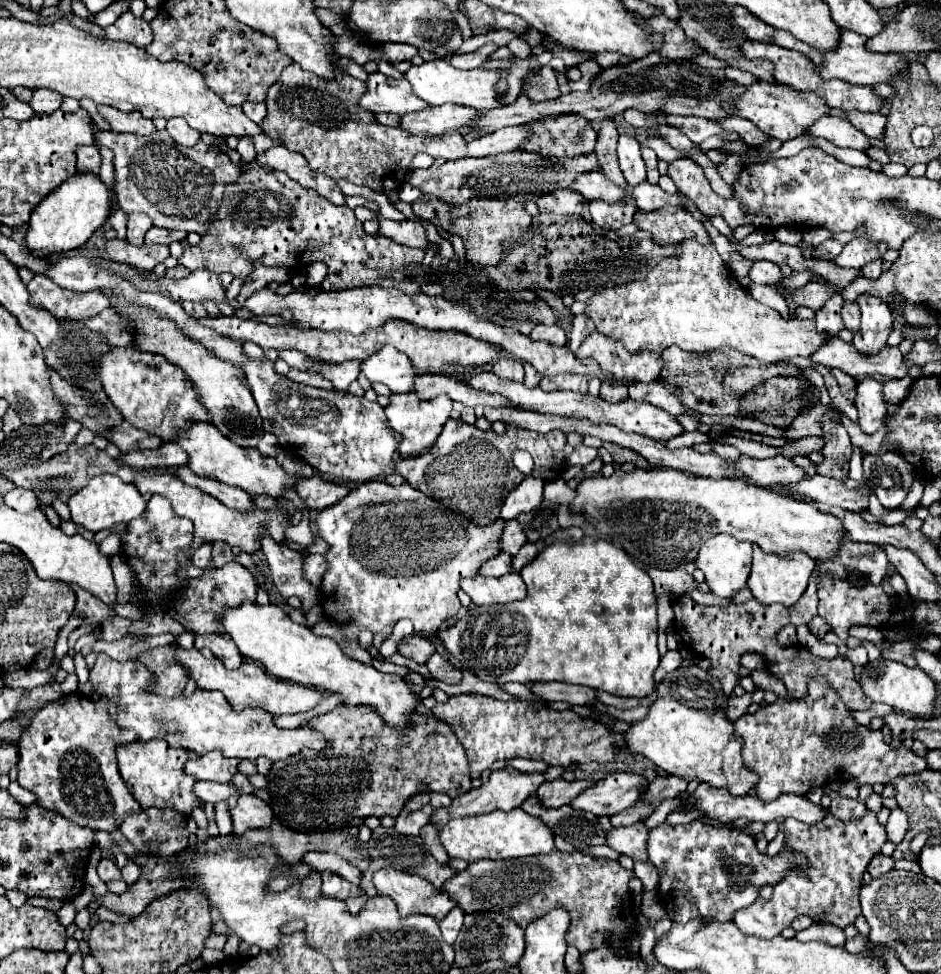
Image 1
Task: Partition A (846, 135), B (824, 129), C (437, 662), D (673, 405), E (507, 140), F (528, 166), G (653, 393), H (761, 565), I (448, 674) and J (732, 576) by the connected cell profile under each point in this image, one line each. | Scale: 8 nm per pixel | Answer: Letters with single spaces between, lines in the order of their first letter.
A B
C I
D G
E
F
H
J

